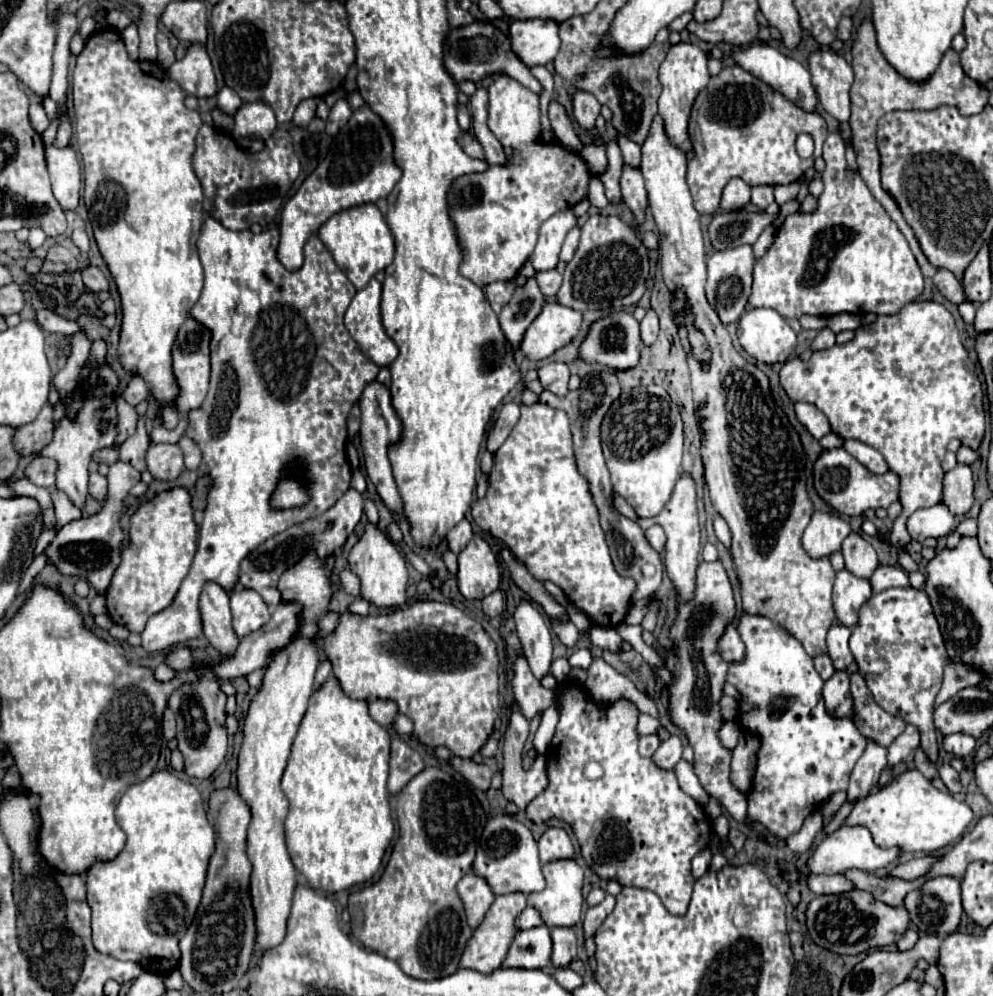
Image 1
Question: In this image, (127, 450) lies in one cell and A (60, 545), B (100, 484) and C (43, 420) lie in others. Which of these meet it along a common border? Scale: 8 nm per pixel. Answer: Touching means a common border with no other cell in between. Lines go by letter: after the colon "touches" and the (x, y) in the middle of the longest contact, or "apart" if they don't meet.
A: touches (130, 464)
B: apart
C: apart

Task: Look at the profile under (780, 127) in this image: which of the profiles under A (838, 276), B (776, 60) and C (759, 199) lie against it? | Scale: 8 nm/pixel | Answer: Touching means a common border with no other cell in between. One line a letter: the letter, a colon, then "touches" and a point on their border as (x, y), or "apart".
A: touches (822, 144)
B: touches (774, 89)
C: touches (762, 184)

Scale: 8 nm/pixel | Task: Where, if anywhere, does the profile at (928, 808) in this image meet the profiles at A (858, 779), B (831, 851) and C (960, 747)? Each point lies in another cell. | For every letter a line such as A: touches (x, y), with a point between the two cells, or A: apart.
A: touches (862, 799)
B: touches (873, 837)
C: apart

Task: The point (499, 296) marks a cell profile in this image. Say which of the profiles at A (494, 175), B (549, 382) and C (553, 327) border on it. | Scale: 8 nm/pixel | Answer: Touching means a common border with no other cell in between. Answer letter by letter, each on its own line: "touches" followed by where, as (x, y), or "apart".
A: touches (498, 280)
B: apart
C: apart

